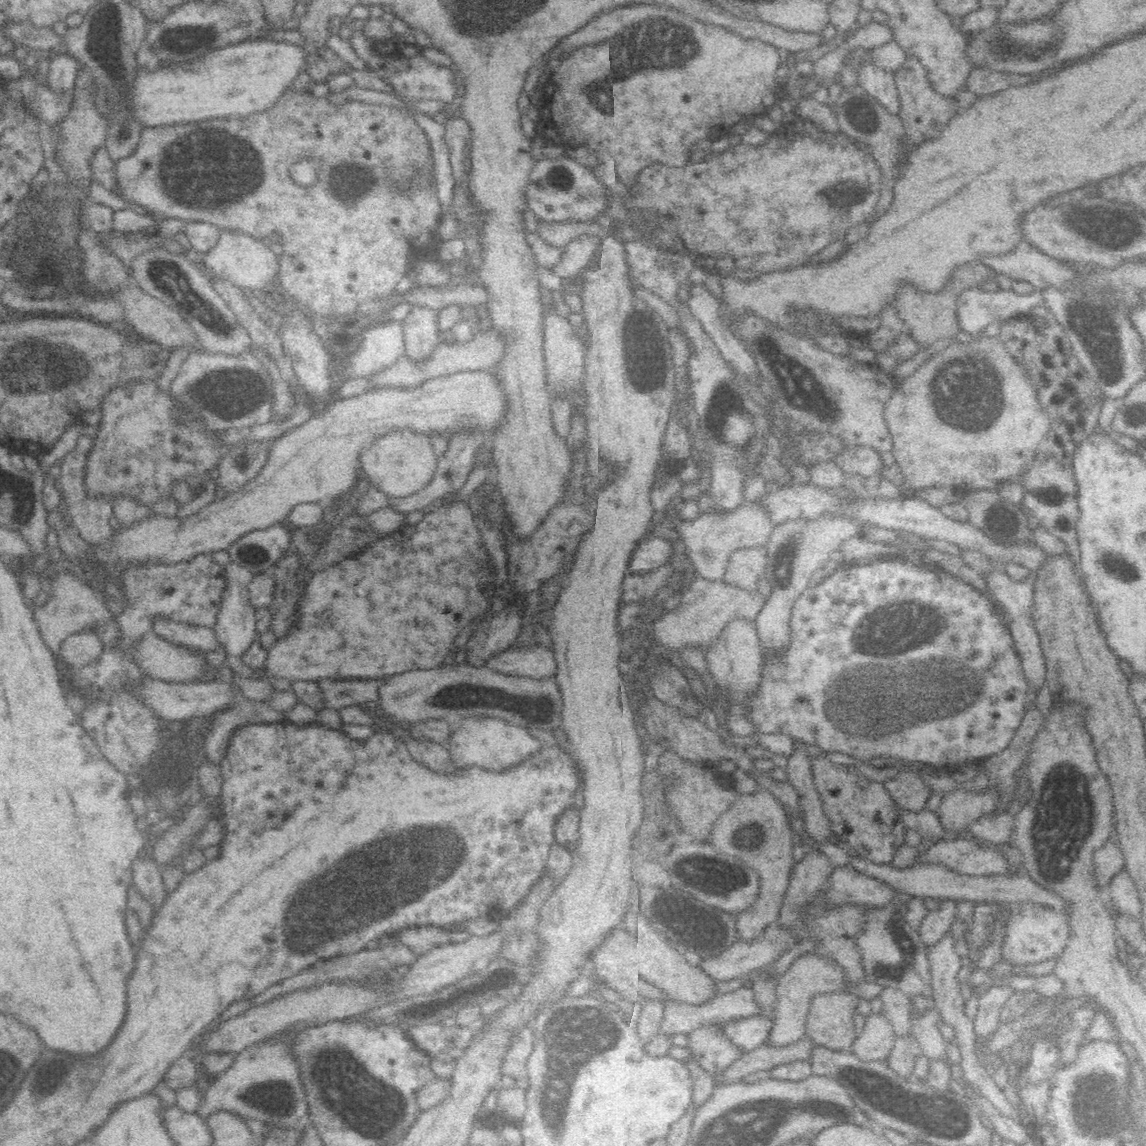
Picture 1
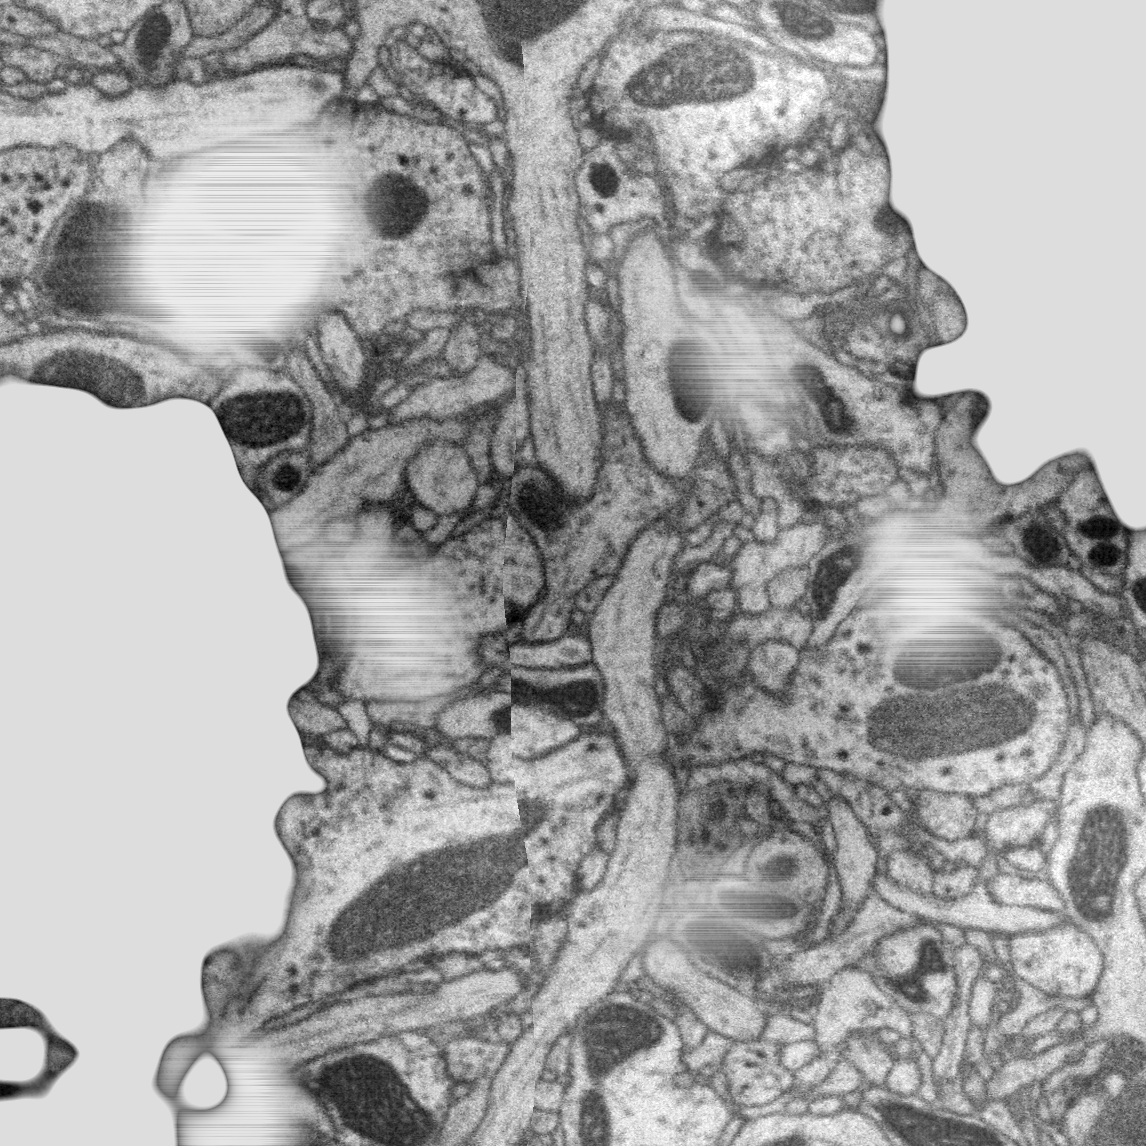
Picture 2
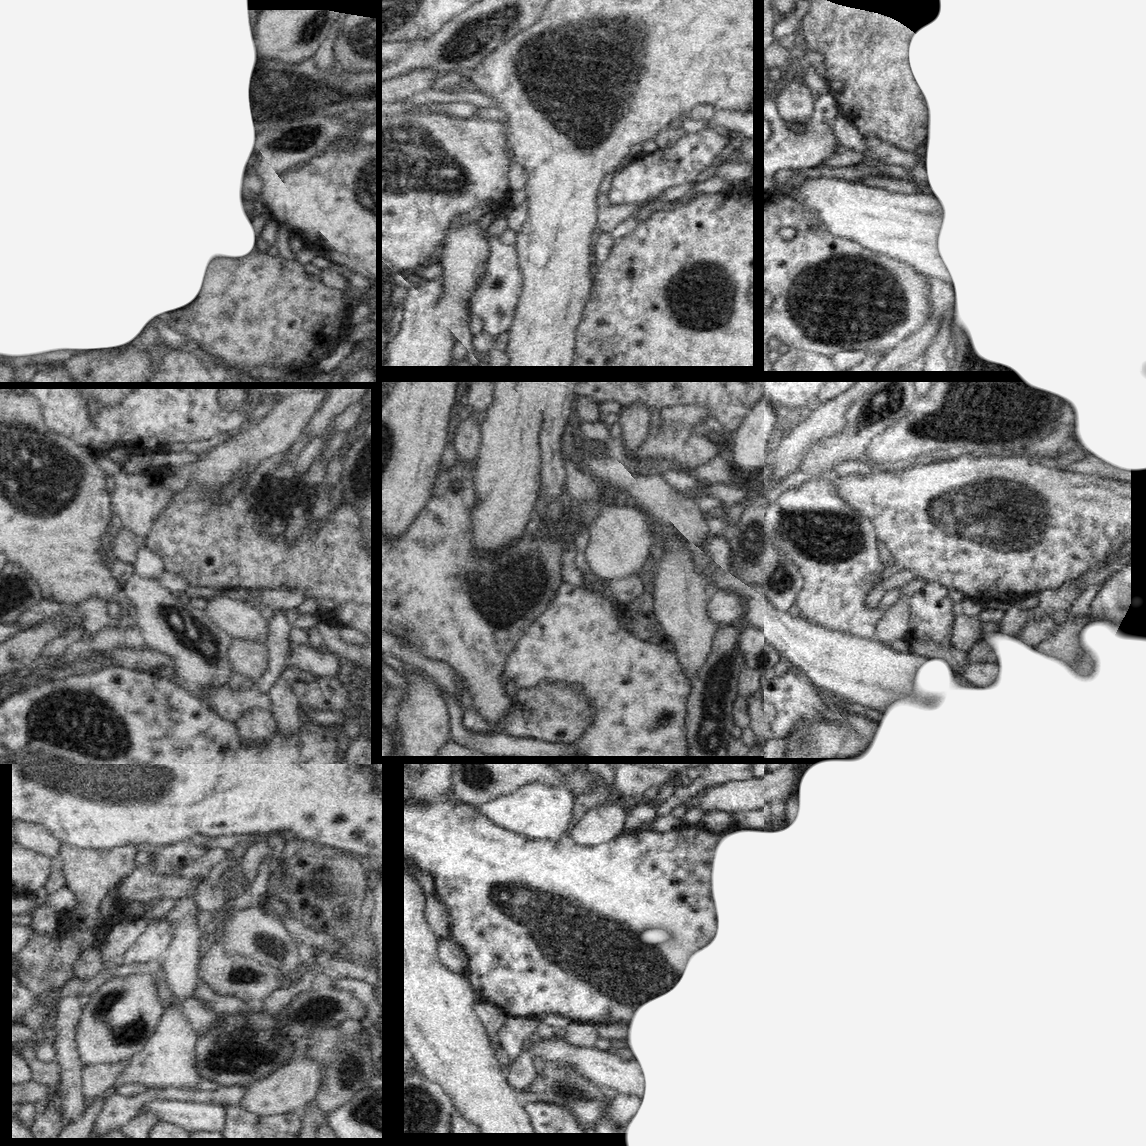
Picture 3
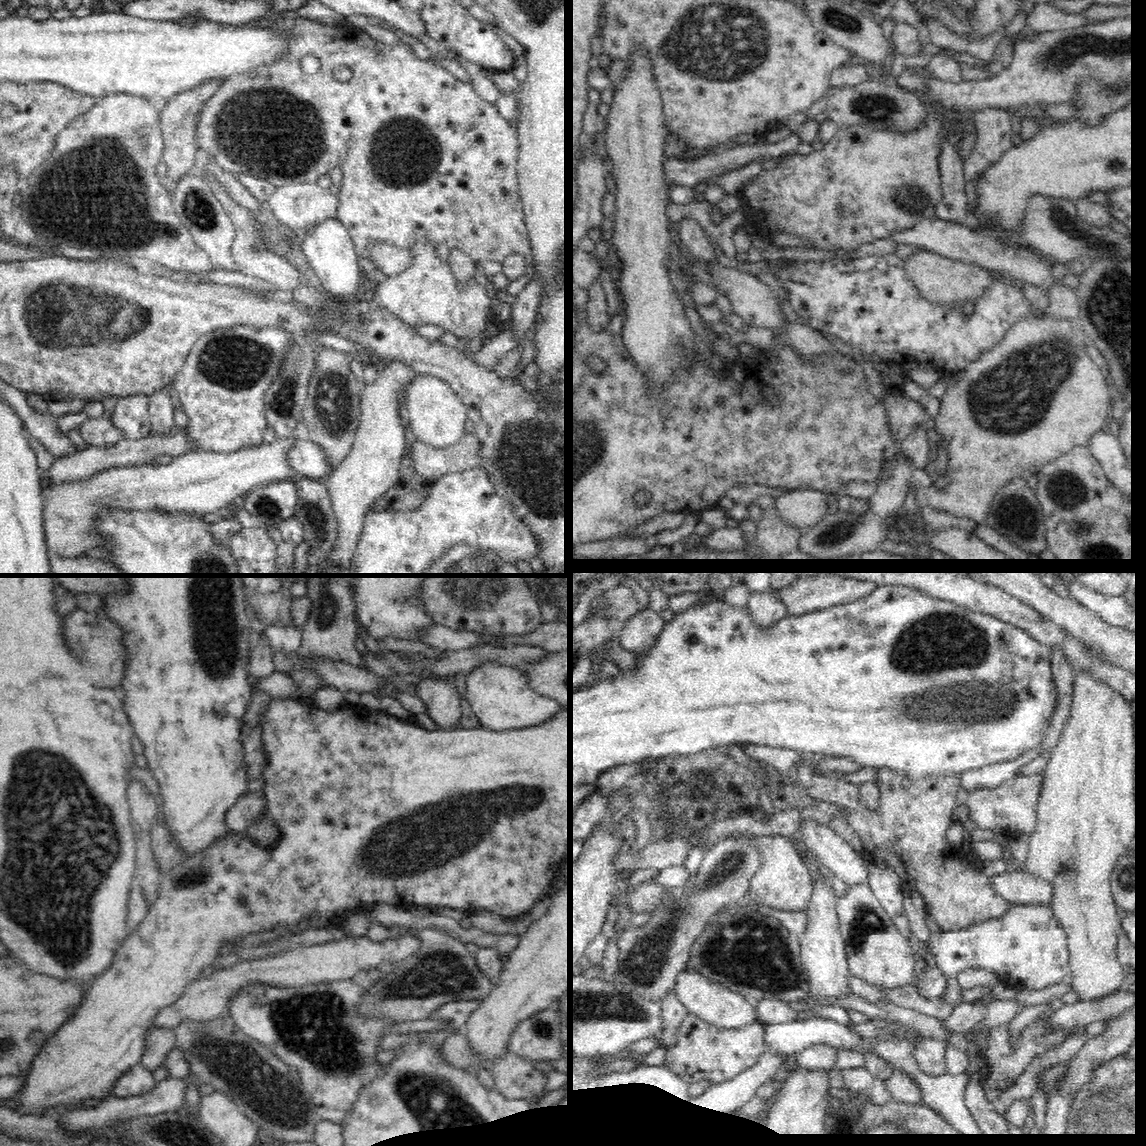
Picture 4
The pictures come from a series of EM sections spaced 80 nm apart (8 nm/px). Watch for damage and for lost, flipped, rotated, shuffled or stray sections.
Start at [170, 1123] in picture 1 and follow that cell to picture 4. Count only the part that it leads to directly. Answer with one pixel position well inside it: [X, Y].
[141, 1079]

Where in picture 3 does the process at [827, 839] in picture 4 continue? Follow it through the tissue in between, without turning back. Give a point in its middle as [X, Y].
[152, 945]

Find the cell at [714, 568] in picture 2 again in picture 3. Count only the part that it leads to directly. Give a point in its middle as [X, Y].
[304, 657]

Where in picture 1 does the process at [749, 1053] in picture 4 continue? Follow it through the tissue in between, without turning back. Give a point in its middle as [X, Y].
[712, 1051]

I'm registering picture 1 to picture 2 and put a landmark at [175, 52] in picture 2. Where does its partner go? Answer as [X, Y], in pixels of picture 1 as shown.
[127, 31]

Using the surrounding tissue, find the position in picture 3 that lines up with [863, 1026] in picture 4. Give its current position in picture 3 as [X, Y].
[123, 1096]

